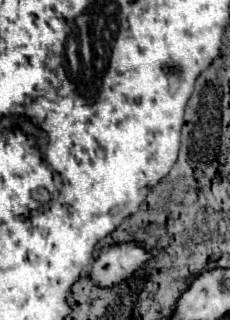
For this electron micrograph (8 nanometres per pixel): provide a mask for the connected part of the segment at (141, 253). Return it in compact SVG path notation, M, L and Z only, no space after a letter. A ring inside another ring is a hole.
M136 242L112 244L100 250L88 276L98 288L112 288L124 280L130 280L150 258L152 254Z

